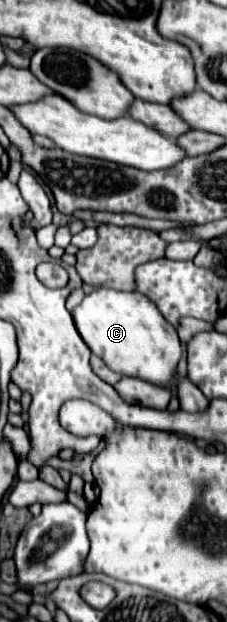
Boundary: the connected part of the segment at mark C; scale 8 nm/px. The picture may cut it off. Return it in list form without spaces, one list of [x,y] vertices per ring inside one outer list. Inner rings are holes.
[[[97,287],[75,307],[73,319],[87,347],[101,357],[111,369],[129,377],[143,377],[155,385],[169,385],[181,357],[177,331],[161,315],[157,305],[139,291],[117,291]]]

